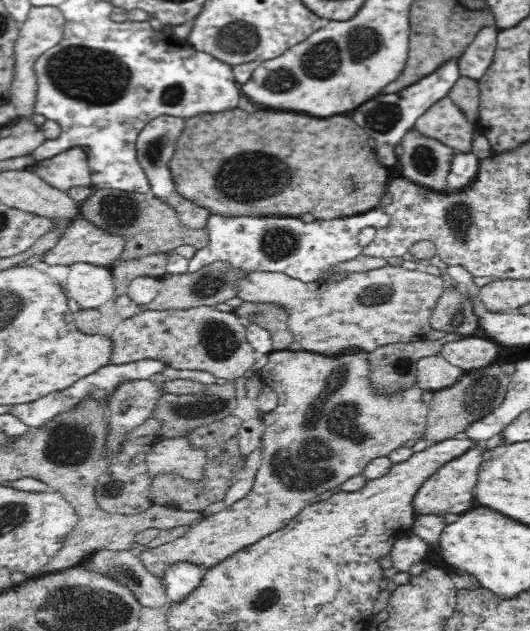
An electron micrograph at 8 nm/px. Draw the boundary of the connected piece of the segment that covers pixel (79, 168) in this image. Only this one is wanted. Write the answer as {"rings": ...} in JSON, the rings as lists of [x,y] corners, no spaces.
{"rings":[[[74,146],[53,158],[36,161],[32,172],[48,185],[64,193],[73,187],[91,186],[87,155],[81,147]]]}

